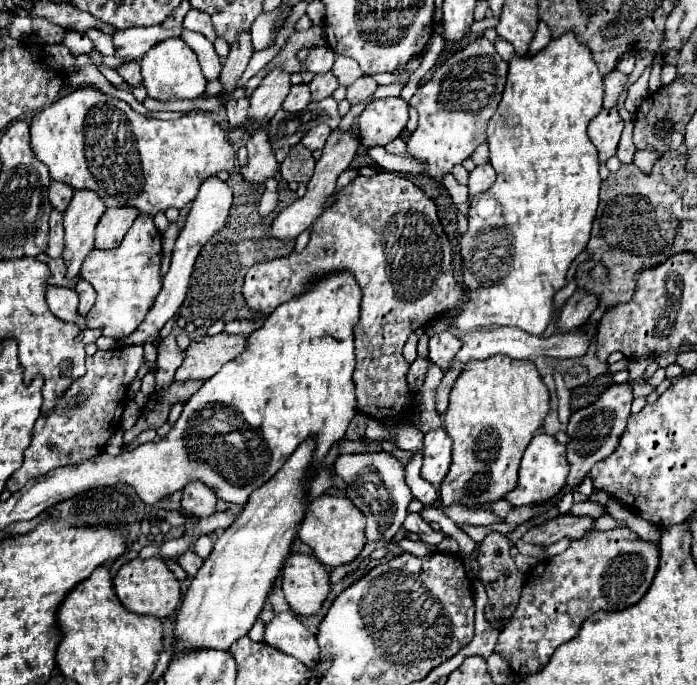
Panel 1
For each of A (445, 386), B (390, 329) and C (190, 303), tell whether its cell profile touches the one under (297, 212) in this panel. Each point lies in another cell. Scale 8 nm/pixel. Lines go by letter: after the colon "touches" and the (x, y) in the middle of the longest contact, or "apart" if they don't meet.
A: apart
B: touches (318, 217)
C: touches (274, 237)

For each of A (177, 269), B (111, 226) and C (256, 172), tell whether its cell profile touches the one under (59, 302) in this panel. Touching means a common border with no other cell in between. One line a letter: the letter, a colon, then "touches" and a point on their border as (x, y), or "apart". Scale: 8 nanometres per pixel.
A: apart
B: apart
C: apart

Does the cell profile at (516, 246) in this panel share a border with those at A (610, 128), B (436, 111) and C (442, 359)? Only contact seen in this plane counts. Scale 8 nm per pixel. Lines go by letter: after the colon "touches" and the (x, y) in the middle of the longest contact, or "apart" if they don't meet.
A: touches (589, 136)
B: touches (498, 103)
C: touches (439, 330)

